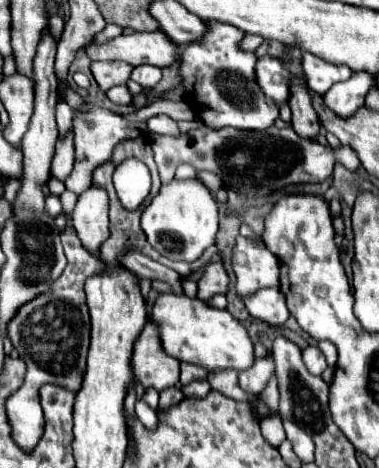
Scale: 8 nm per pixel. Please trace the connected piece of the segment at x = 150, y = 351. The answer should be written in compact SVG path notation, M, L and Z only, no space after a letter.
M154 320L146 322L134 344L132 368L134 378L140 380L144 388L156 388L158 392L162 392L178 384L180 362L164 352Z

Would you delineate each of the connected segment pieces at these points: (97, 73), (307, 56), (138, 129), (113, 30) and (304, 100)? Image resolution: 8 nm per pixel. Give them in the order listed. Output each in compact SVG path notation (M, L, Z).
M120 60L114 62L92 62L92 74L102 92L108 92L112 86L126 84L130 80L134 66L124 64Z
M302 52L302 70L308 86L318 94L326 94L332 84L348 80L352 74L352 70L348 70L346 66L330 64L326 60L320 60L318 56L312 56L310 52Z
M86 104L84 106L88 110L88 114L74 118L74 144L76 144L76 162L74 162L74 170L72 174L64 180L66 188L72 190L74 194L80 194L84 190L88 190L92 186L92 170L104 162L110 160L112 156L112 148L120 142L120 140L128 140L128 138L138 138L138 136L148 136L148 128L144 122L128 122L124 118L120 118L118 114L112 114L110 110L104 108L96 108Z
M106 24L104 32L102 32L100 36L94 36L92 42L100 42L100 44L104 44L106 40L112 40L112 38L116 38L116 36L120 36L120 34L122 34L122 28L120 28L120 26L116 26L116 24Z
M292 80L292 98L288 104L292 108L292 128L296 130L296 134L308 140L316 140L320 132L320 122L302 80Z

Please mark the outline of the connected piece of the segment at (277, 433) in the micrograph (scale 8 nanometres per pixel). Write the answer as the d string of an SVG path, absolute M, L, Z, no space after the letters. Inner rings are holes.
M278 415L264 417L260 422L260 428L265 440L272 446L277 446L286 439L282 420Z

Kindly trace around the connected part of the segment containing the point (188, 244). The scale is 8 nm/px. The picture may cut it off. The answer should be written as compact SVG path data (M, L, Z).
M196 178L172 180L150 200L142 212L142 230L148 242L166 258L194 262L202 252L216 242L218 206L212 192Z

